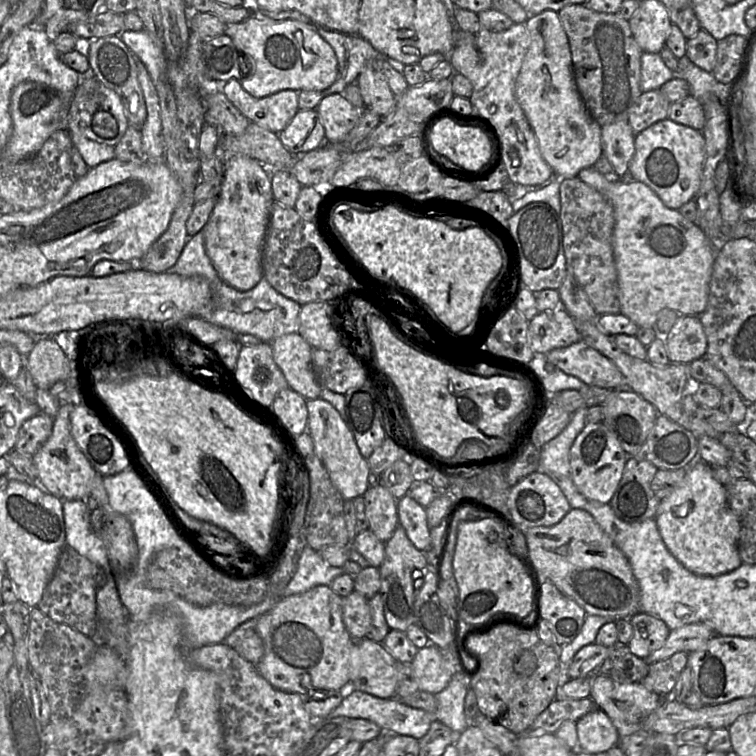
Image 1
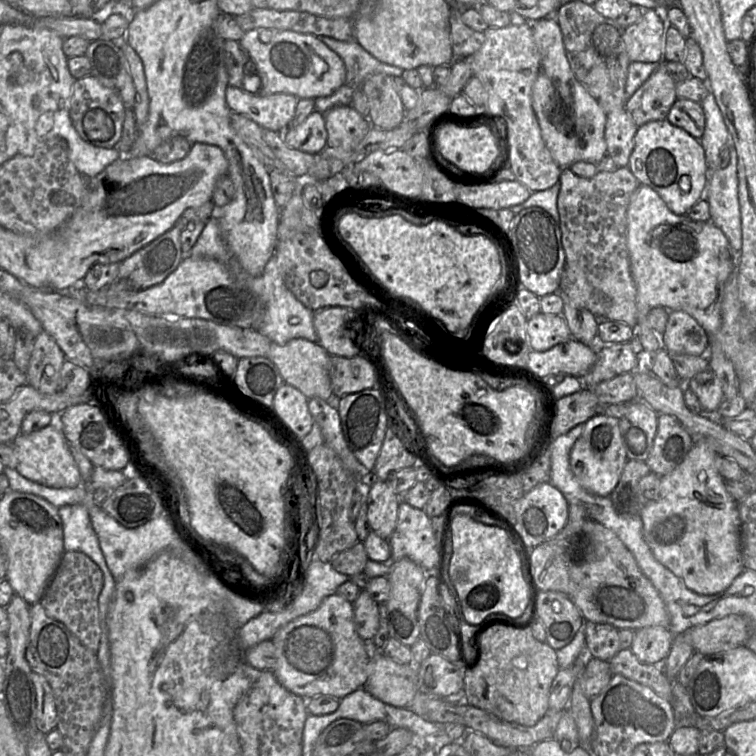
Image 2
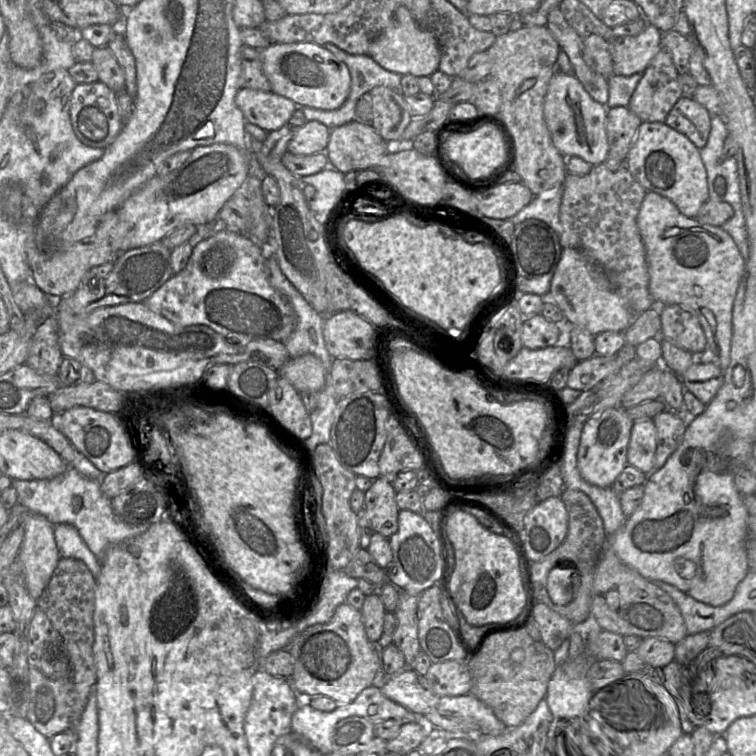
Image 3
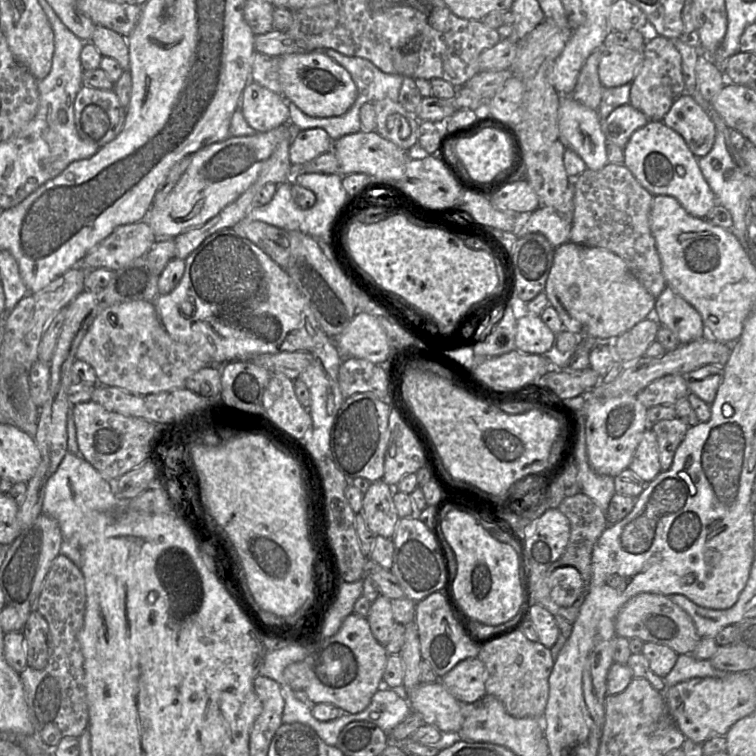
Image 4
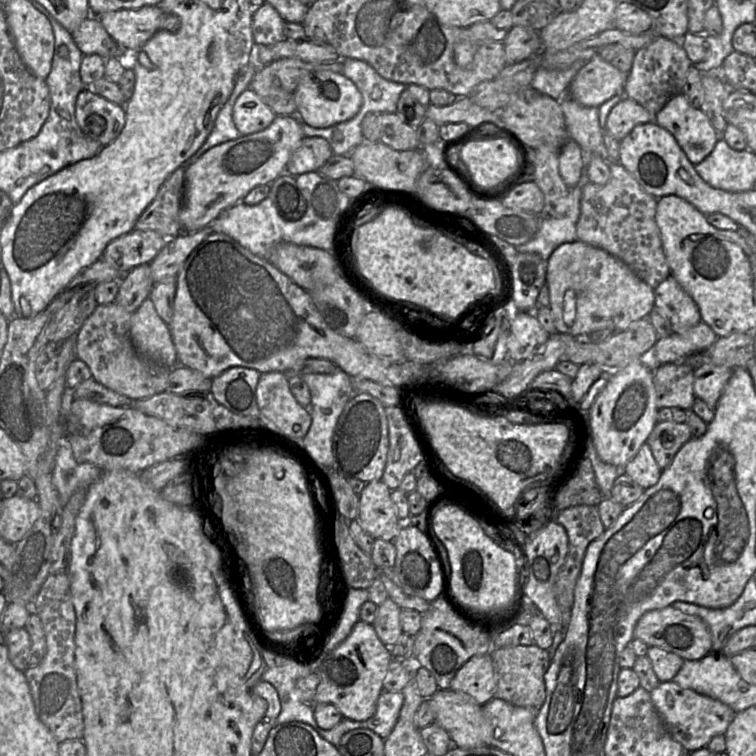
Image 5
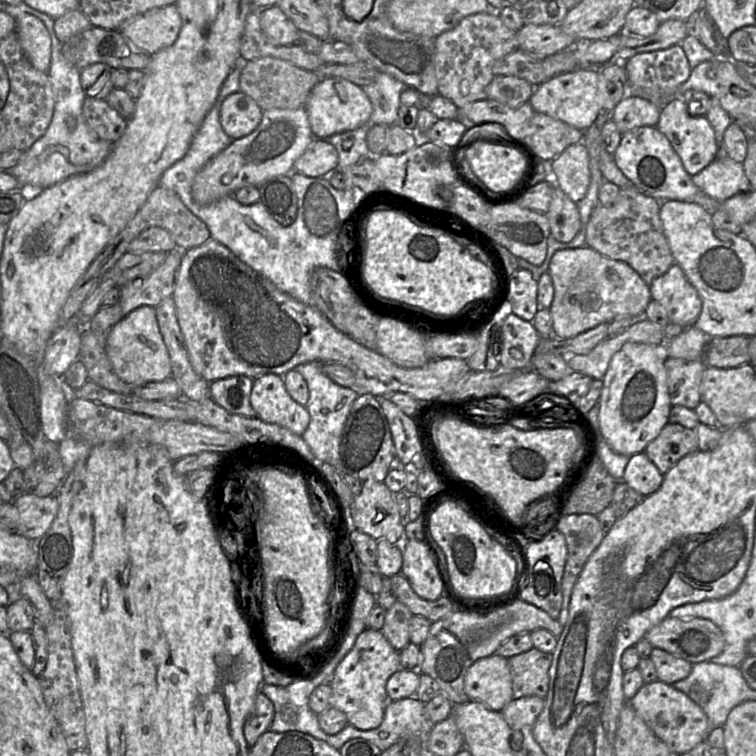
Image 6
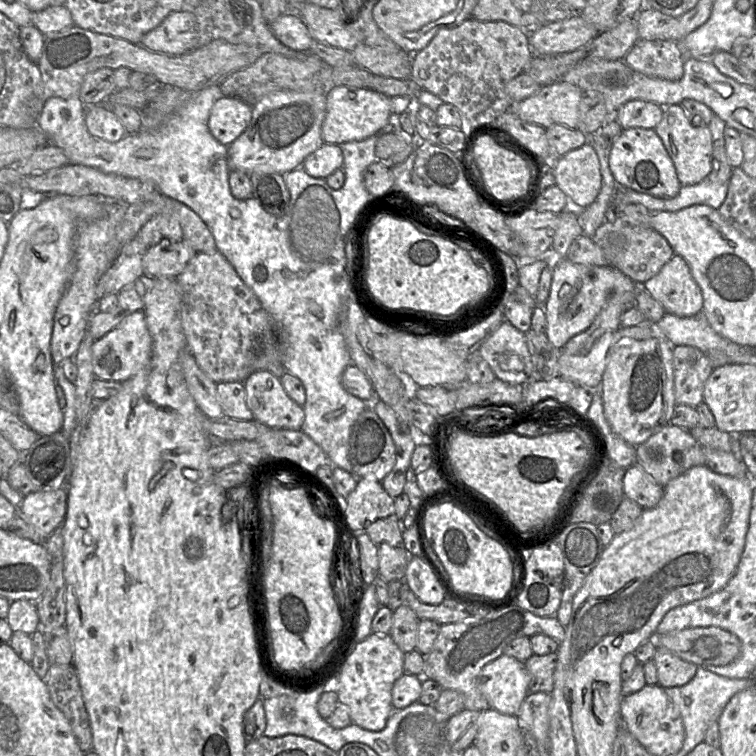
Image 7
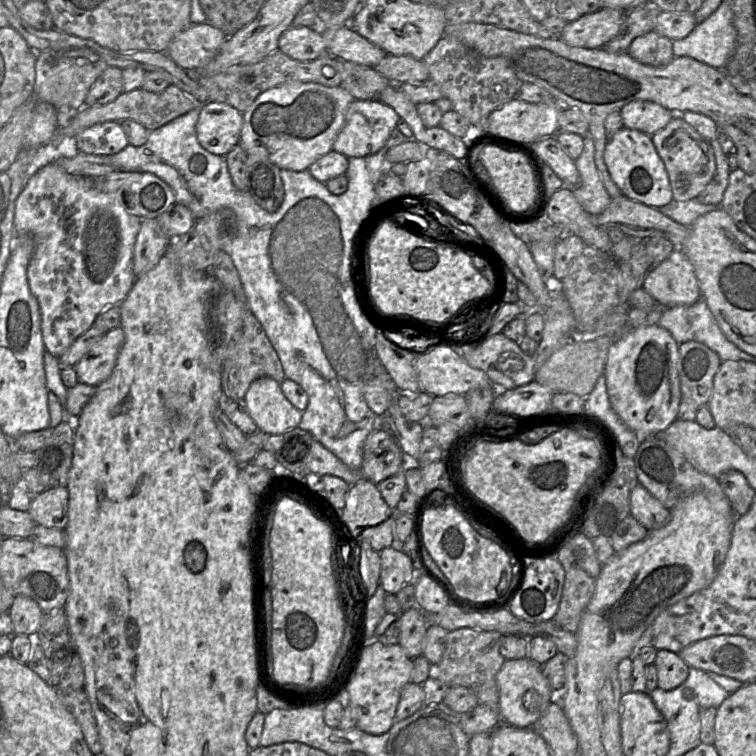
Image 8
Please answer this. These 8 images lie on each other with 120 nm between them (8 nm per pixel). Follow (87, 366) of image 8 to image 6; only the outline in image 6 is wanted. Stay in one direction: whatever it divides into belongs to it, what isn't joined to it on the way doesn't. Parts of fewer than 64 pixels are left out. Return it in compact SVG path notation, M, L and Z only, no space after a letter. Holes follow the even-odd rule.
M139 306L114 325L107 334L105 350L115 374L132 386L161 382L171 377L171 361L159 329L155 307Z

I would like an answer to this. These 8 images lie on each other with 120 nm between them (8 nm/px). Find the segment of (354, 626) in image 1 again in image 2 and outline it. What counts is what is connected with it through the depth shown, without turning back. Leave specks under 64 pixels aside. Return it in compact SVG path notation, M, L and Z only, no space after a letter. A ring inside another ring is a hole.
M361 590L353 602L354 623L357 634L364 641L371 641L379 629L379 609L366 590Z

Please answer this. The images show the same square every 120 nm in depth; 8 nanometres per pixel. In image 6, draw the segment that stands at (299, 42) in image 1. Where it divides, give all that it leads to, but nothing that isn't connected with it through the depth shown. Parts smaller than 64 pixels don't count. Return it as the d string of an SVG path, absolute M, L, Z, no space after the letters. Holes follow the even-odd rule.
M321 78L304 105L315 138L327 138L352 131L365 124L372 114L372 104L362 87L342 78Z

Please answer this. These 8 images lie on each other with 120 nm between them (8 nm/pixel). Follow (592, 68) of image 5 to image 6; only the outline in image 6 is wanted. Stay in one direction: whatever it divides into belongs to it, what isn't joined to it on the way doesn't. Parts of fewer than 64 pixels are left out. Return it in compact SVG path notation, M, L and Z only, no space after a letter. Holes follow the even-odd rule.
M578 68L558 74L535 86L528 101L535 112L540 112L561 120L582 131L593 125L603 108L603 95L597 87L598 71Z

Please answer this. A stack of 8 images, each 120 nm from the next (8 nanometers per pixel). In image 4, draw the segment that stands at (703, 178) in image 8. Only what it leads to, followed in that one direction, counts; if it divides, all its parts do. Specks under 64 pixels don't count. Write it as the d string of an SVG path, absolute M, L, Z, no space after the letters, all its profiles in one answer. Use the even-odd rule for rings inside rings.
M682 94L662 122L685 140L696 158L702 158L711 151L717 133L716 125L691 95Z

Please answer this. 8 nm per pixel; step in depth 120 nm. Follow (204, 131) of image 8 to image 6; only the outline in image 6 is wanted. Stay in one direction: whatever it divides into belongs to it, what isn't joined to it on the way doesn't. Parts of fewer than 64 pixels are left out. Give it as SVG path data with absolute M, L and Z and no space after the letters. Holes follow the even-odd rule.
M243 92L230 94L220 108L220 123L224 132L232 139L251 133L260 123L263 109Z

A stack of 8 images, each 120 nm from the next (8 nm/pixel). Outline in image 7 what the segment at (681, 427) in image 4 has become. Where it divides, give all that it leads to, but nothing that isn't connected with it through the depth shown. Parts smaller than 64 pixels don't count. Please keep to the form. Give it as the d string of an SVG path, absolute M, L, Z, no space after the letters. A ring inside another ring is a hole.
M668 424L636 447L636 464L640 465L659 485L665 487L672 479L694 466L706 465L704 449L690 430Z

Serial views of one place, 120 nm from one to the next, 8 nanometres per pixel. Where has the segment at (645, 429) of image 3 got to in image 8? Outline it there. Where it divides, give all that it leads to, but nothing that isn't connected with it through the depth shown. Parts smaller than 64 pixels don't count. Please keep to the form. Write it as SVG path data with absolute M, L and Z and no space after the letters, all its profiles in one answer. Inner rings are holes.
M639 483L630 495L630 514L648 531L659 529L670 520L670 510Z

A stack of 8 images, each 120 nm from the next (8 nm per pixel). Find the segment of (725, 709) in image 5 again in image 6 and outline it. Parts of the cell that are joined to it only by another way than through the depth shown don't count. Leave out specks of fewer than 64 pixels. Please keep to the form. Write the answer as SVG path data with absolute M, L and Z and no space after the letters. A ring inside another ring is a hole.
M659 680L644 683L628 703L653 733L678 755L688 752L706 740L709 729L707 715L685 693Z

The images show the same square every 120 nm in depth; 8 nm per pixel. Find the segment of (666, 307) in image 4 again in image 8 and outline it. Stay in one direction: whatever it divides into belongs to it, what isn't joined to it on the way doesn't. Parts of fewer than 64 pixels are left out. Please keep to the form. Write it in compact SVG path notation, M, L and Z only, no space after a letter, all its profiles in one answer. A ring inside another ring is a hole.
M677 248L648 271L642 288L662 306L691 305L702 297L692 263Z

